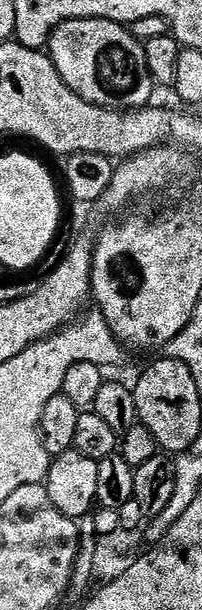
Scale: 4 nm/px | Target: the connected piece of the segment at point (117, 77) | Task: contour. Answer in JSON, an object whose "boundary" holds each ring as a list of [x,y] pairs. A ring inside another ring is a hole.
{"boundary":[[[65,20],[53,30],[49,41],[49,55],[57,66],[57,74],[85,102],[102,108],[130,110],[145,108],[152,103],[151,95],[157,92],[157,85],[149,74],[149,62],[145,62],[144,41],[132,34],[130,27],[115,24],[112,20]]]}

